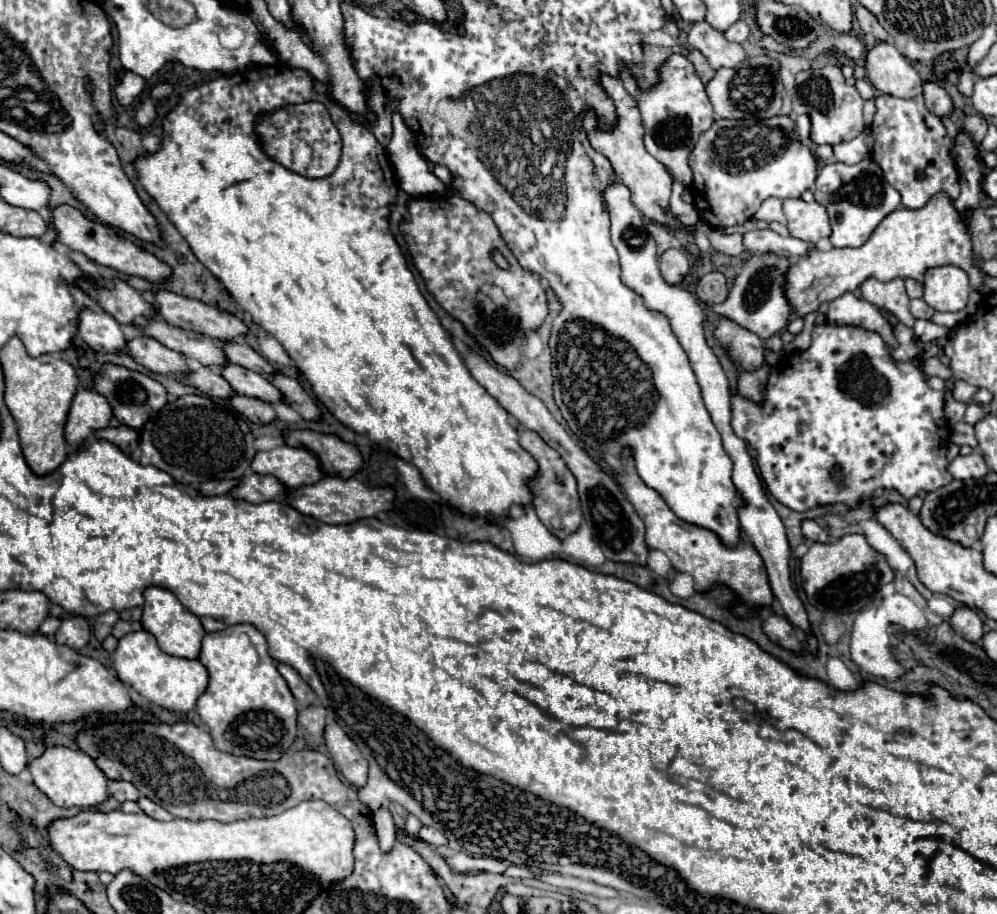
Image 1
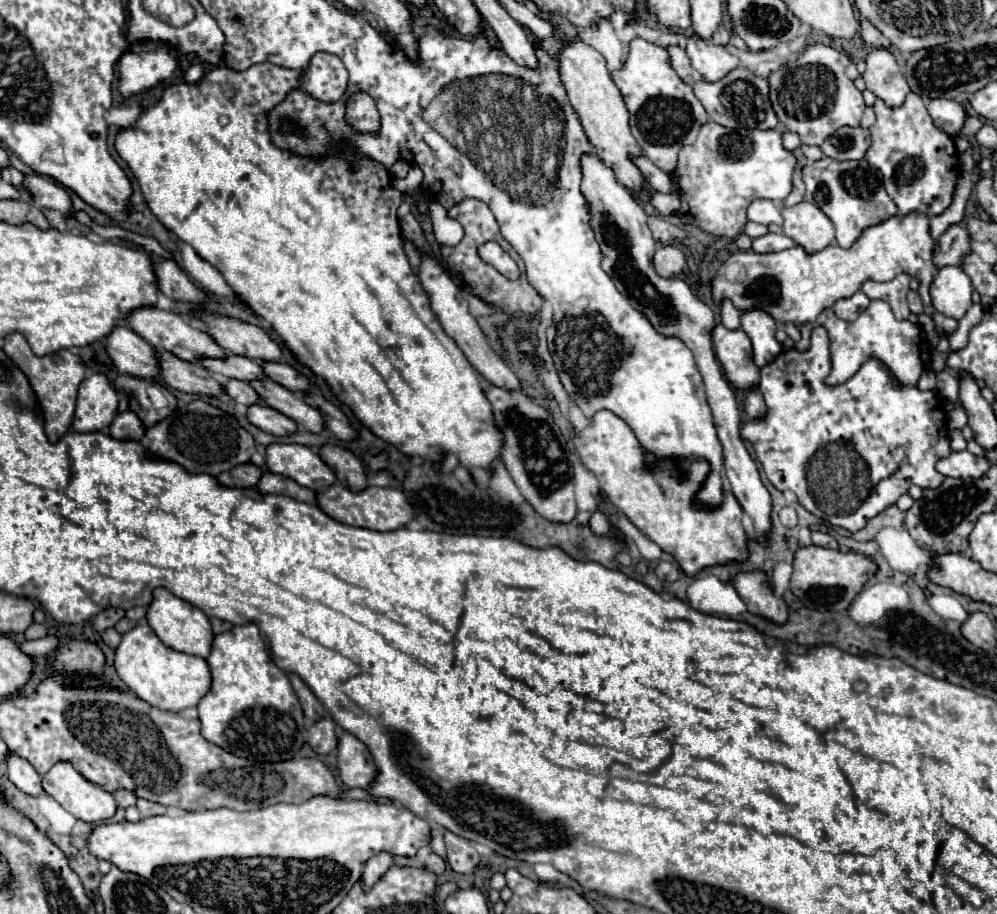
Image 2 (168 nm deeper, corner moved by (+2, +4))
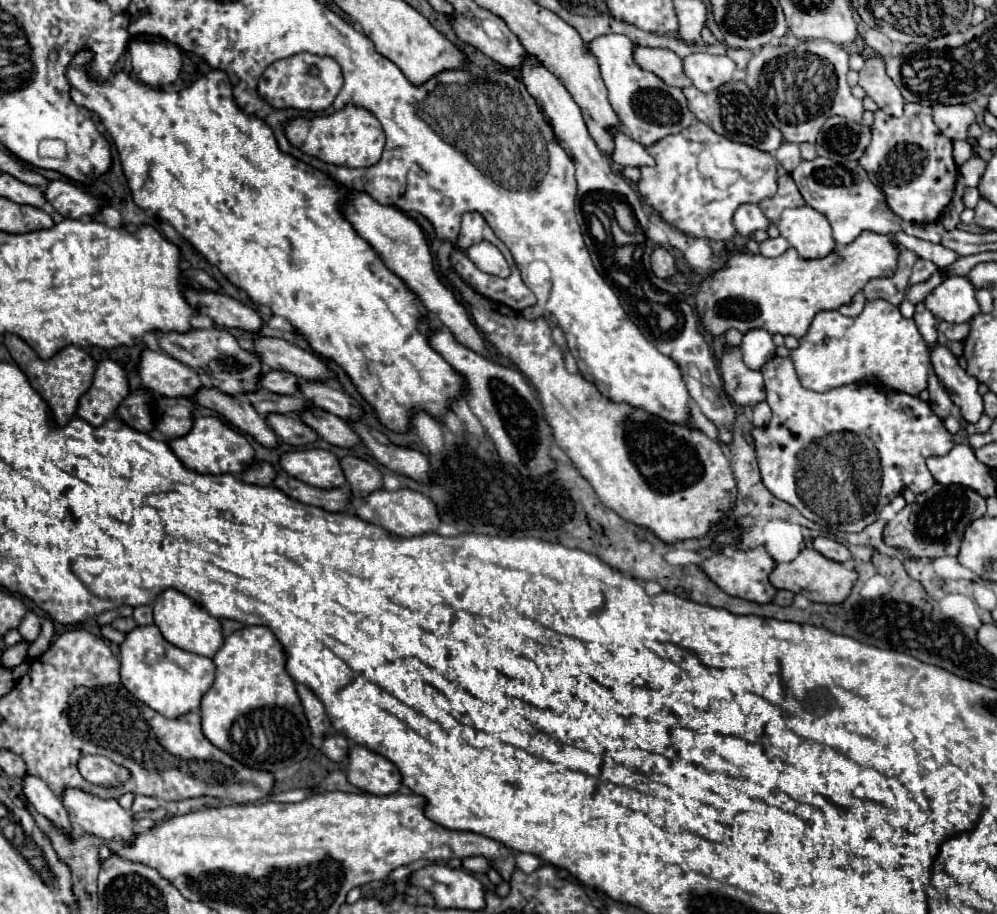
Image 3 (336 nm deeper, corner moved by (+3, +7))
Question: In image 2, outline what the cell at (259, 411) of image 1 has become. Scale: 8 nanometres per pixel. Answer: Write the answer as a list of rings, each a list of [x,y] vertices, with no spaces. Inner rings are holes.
[[[262,404],[250,406],[248,420],[256,428],[260,428],[260,430],[264,430],[268,434],[274,434],[274,436],[290,436],[290,434],[294,434],[298,430],[298,424],[294,420],[290,420],[288,416],[280,414],[278,410],[262,406]]]

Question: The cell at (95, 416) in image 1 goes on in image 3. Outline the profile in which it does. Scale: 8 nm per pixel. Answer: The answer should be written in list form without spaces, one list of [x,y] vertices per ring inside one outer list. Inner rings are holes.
[[[105,359],[97,365],[89,391],[79,399],[77,415],[97,427],[113,417],[119,403],[129,395],[129,385],[121,365]]]

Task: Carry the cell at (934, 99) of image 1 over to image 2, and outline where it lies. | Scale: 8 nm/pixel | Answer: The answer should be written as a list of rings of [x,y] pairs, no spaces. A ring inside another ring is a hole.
[[[930,100],[928,104],[928,112],[934,120],[934,124],[948,132],[948,136],[958,136],[964,120],[966,120],[966,110],[954,102],[954,100]]]

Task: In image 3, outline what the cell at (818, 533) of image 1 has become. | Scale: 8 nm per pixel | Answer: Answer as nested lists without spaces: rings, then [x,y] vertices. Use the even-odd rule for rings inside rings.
[[[815,537],[813,539],[813,547],[821,555],[825,555],[825,557],[829,557],[833,561],[839,561],[839,563],[845,563],[849,559],[849,555],[851,555],[843,543],[837,543],[837,541],[827,539],[827,537]]]

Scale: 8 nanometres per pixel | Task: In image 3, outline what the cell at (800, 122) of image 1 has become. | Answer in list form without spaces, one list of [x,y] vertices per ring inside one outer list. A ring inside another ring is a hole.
[[[783,141],[781,147],[773,153],[775,159],[791,173],[803,159],[801,159],[801,153],[799,153],[799,145],[797,143],[791,143],[791,141]]]

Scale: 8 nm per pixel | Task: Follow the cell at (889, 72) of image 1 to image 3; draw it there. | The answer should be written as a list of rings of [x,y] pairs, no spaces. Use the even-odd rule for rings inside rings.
[[[881,57],[865,61],[865,67],[859,71],[859,85],[879,105],[879,109],[891,113],[893,117],[903,115],[905,99],[899,93],[899,87],[885,73],[885,63]]]

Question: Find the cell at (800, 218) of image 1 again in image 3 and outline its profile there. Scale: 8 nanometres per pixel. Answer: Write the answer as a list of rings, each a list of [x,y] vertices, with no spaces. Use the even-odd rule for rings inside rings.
[[[807,205],[785,209],[777,223],[781,235],[803,259],[825,257],[835,249],[835,239],[827,217]]]

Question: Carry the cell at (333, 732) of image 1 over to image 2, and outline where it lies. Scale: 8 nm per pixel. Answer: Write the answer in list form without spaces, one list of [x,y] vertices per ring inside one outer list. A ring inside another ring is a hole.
[[[348,732],[338,738],[338,772],[348,788],[368,788],[378,772],[366,744]]]

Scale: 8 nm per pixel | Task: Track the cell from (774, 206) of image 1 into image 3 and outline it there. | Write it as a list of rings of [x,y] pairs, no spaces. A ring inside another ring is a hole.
[[[747,203],[747,205],[741,205],[741,207],[735,211],[733,225],[735,225],[737,233],[749,237],[749,235],[753,235],[757,229],[767,229],[767,227],[771,225],[771,221],[765,217],[765,213],[761,211],[759,205]]]

